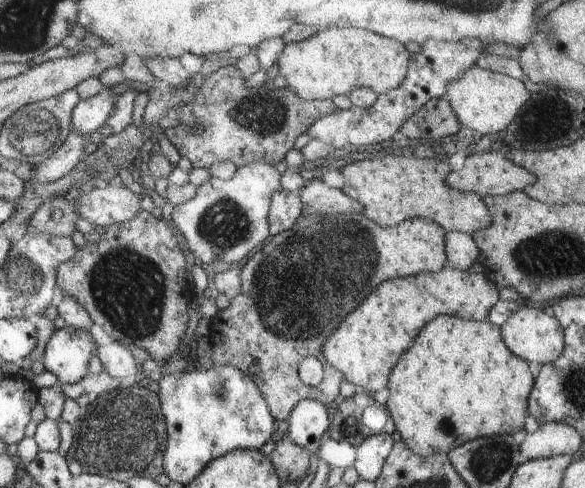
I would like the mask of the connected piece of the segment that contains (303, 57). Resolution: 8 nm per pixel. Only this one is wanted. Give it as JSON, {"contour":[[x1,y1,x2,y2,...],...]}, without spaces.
{"contour":[[355,27,329,28,317,30,306,40,286,43,280,57,274,63,279,68,278,73,287,81,285,89,293,90,304,100,331,100,335,95,348,95,357,88,369,88,378,94,396,88,408,73,410,55,402,43,382,35,375,35,371,31]]}

